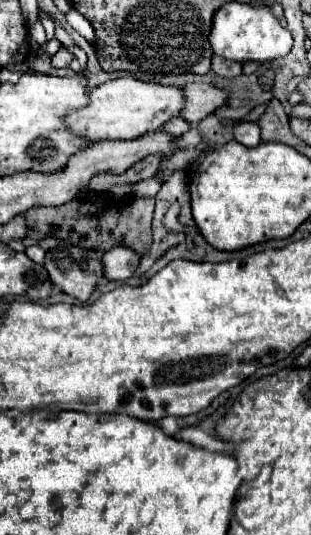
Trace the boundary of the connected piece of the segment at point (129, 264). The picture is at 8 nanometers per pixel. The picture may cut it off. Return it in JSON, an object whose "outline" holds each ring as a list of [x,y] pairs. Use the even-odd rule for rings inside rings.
{"outline":[[[113,247],[103,255],[107,279],[129,279],[139,267],[141,255],[129,247]]]}

